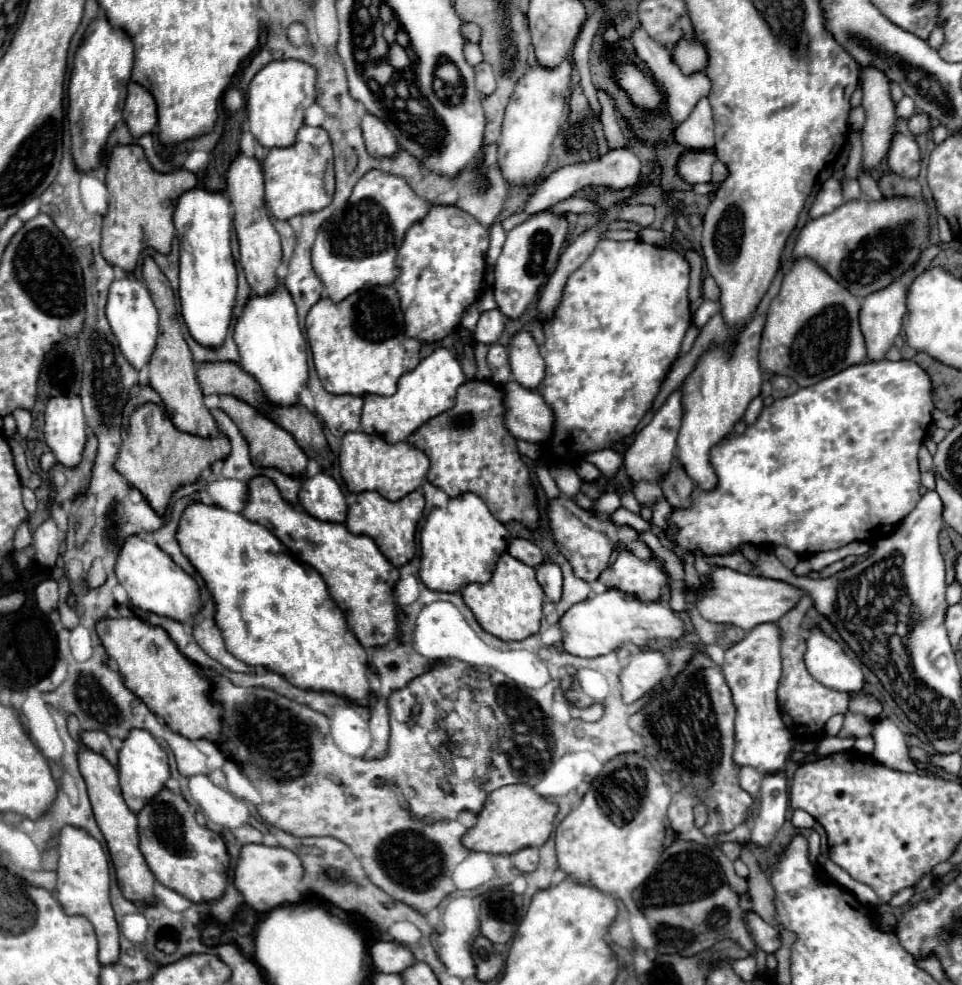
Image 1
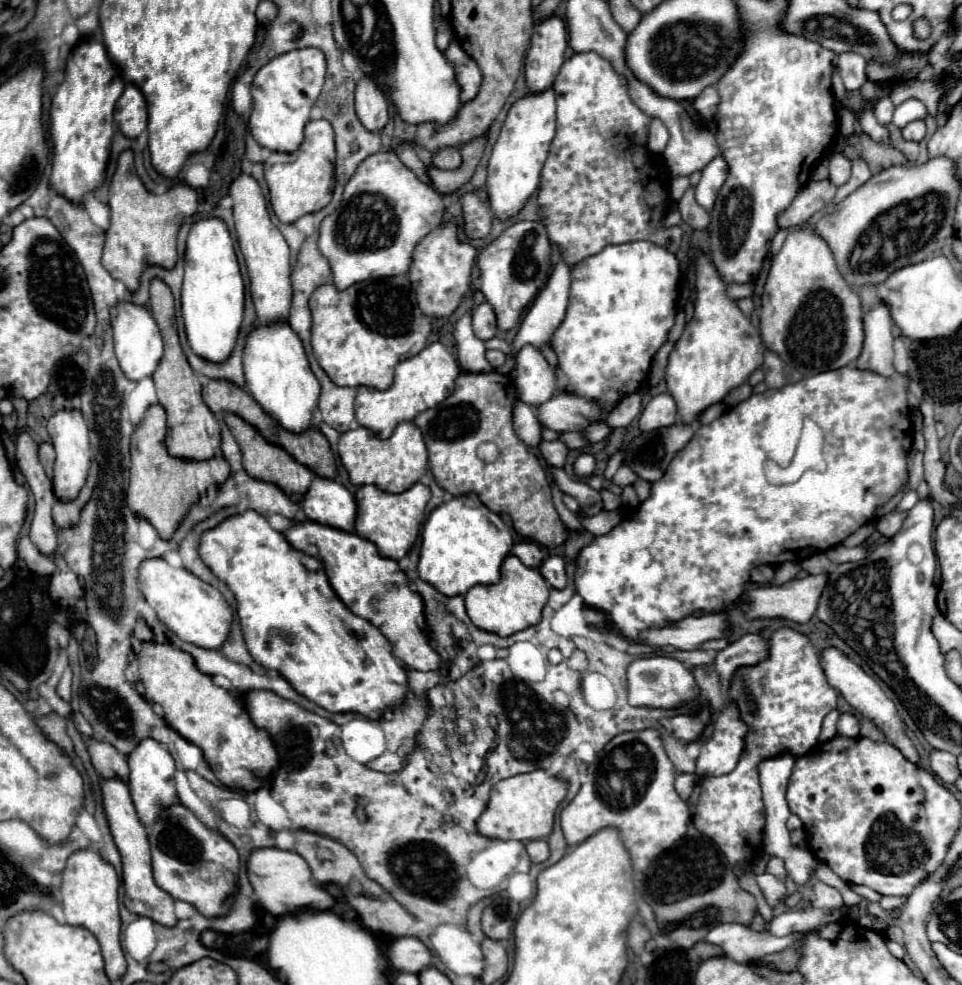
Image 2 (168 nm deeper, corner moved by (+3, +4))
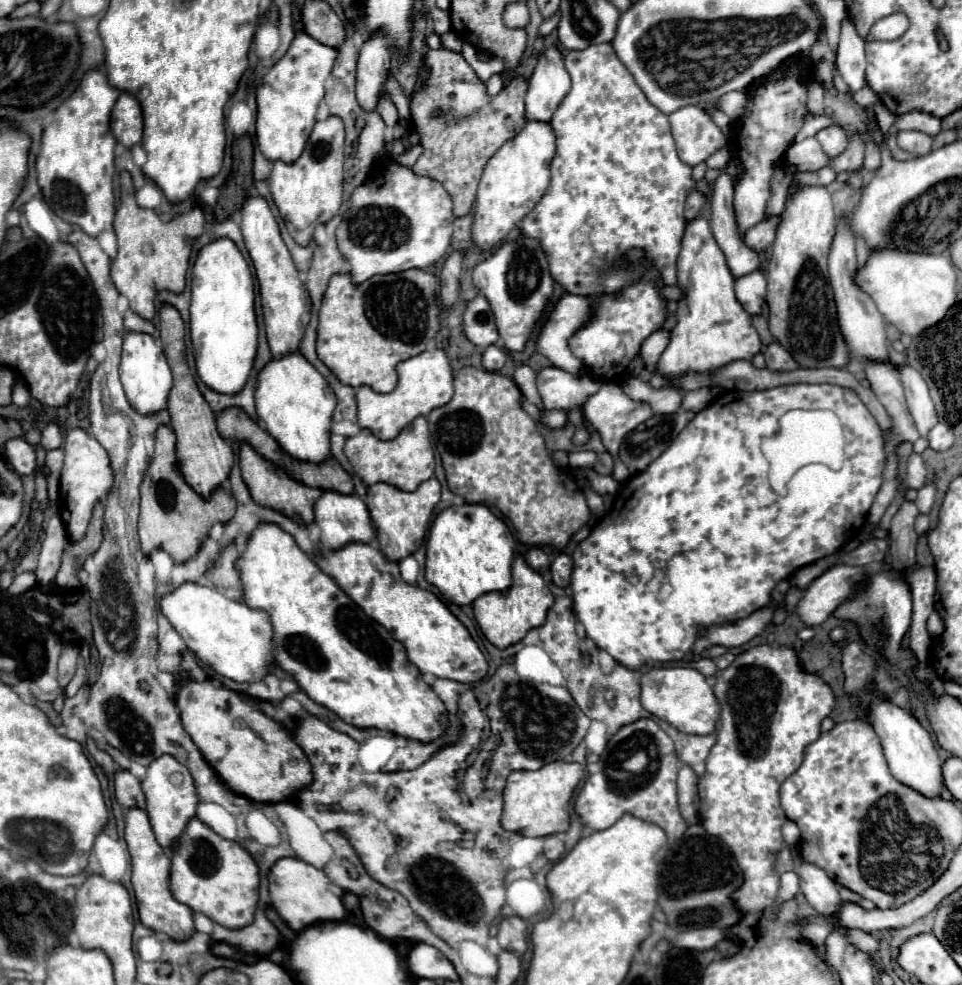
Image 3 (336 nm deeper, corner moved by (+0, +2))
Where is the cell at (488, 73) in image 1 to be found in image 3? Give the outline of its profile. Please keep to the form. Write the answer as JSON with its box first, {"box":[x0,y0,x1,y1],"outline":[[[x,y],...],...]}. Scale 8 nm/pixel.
{"box":[409,49,527,217],"outline":[[[429,49],[423,57],[423,67],[429,69],[429,77],[409,99],[411,129],[419,135],[419,145],[423,147],[413,171],[439,181],[453,199],[455,217],[463,217],[473,207],[477,183],[487,161],[505,141],[513,139],[525,127],[527,81],[513,75],[505,85],[505,105],[497,105],[499,99],[487,93],[485,83],[461,53]]]}

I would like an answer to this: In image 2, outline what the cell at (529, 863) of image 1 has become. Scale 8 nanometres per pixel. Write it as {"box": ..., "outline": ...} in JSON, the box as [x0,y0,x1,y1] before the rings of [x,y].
{"box":[526,841,550,863],"outline":[[[528,841],[526,843],[526,851],[528,851],[528,857],[530,857],[532,863],[542,863],[550,855],[546,841]]]}

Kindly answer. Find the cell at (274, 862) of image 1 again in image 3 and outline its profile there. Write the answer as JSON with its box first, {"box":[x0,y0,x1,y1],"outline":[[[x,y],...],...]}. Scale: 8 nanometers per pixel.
{"box":[269,857,345,931],"outline":[[[285,857],[279,859],[269,875],[269,891],[275,909],[279,911],[281,919],[287,921],[287,925],[293,931],[303,931],[315,923],[323,921],[341,921],[345,917],[345,907],[339,895],[331,891],[331,881],[325,875],[325,871],[295,859],[295,857]]]}

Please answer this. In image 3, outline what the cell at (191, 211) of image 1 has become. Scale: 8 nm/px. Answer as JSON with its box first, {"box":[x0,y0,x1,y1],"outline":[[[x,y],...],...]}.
{"box":[191,239,257,393],"outline":[[[217,239],[199,251],[191,277],[191,343],[199,379],[213,391],[239,393],[257,355],[255,285],[251,269],[229,239]]]}

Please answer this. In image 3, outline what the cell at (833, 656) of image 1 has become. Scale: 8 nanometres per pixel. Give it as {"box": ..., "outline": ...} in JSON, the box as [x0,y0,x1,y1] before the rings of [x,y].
{"box":[871,703,945,797],"outline":[[[875,703],[873,705],[873,717],[871,725],[875,733],[881,739],[885,757],[889,761],[889,769],[897,781],[903,785],[919,791],[925,797],[941,797],[945,785],[943,785],[943,773],[941,773],[941,759],[937,755],[935,743],[931,735],[921,727],[921,723],[905,709],[893,705],[893,703]]]}

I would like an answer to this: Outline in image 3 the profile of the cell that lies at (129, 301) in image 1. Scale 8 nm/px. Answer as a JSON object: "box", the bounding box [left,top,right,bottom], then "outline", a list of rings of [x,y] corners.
{"box":[121,333,173,415],"outline":[[[127,333],[121,355],[121,383],[131,407],[141,415],[155,415],[167,407],[167,397],[173,387],[171,371],[163,355],[163,347],[147,333]]]}

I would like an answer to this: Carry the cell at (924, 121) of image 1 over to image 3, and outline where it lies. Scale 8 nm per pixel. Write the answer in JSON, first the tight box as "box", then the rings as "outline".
{"box":[897,131,933,155],"outline":[[[899,131],[897,143],[899,143],[901,149],[905,149],[913,155],[925,155],[925,153],[931,151],[933,139],[927,133],[921,133],[921,131]]]}

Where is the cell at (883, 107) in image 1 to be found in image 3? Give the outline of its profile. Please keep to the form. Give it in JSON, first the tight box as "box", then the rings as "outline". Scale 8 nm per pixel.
{"box":[853,87,879,107],"outline":[[[865,87],[865,89],[861,89],[861,91],[857,91],[857,93],[853,93],[853,99],[861,105],[861,107],[865,107],[865,105],[871,105],[871,107],[875,107],[877,103],[879,103],[879,99],[877,99],[877,95],[869,89],[869,87]]]}

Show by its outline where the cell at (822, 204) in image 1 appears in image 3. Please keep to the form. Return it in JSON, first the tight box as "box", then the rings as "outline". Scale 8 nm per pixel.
{"box":[743,217,777,251],"outline":[[[777,217],[771,219],[771,221],[761,221],[757,223],[755,227],[751,227],[749,231],[745,231],[743,235],[743,241],[749,249],[753,251],[763,251],[765,247],[771,247],[773,239],[775,239],[775,229],[777,229]]]}

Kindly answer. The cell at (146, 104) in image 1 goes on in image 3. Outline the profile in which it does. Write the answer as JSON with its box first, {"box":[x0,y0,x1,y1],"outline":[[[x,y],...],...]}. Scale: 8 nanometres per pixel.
{"box":[111,93,143,149],"outline":[[[121,93],[111,111],[111,133],[123,147],[131,149],[143,137],[143,117],[137,99],[129,93]]]}

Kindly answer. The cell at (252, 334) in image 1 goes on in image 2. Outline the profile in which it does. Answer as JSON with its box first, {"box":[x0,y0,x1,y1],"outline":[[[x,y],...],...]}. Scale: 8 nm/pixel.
{"box":[244,321,318,431],"outline":[[[274,321],[268,325],[254,325],[244,345],[244,377],[246,389],[262,405],[262,409],[288,431],[306,431],[312,427],[312,413],[318,403],[318,379],[310,371],[306,351],[298,333],[286,321]]]}

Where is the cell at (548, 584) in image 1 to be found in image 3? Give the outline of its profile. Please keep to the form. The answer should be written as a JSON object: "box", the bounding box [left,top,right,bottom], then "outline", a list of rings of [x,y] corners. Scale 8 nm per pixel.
{"box":[551,553,573,587],"outline":[[[565,553],[557,555],[557,559],[551,565],[551,575],[553,575],[553,583],[557,587],[567,587],[571,581],[571,569],[573,569],[573,559]]]}

